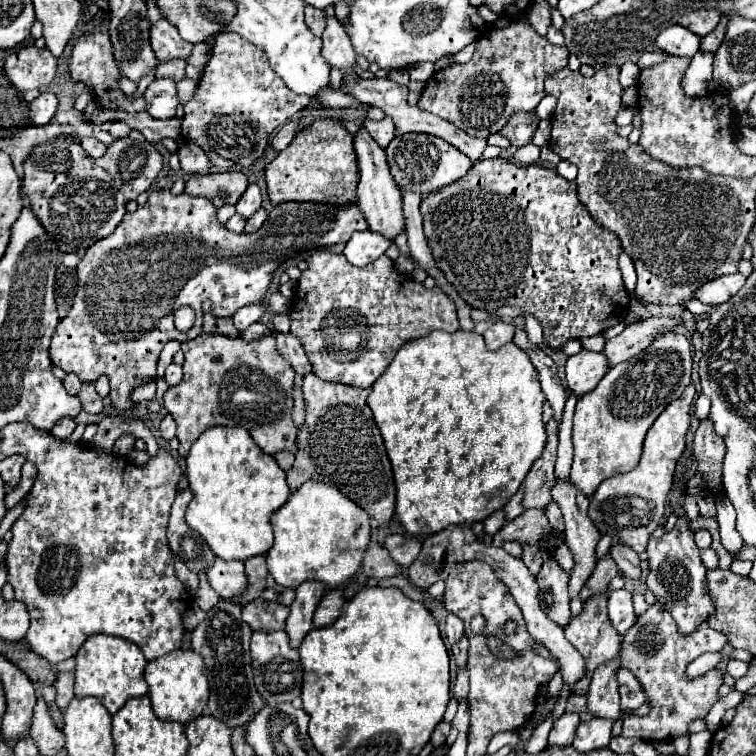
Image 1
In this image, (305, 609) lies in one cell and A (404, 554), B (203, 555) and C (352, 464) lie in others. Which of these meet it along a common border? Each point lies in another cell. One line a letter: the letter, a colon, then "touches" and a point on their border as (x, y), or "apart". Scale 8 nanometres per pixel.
A: apart
B: apart
C: apart

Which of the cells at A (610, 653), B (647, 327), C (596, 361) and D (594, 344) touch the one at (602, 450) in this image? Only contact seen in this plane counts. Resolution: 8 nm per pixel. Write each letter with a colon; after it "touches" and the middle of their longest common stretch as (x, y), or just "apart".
A: apart
B: touches (642, 349)
C: touches (596, 385)
D: apart

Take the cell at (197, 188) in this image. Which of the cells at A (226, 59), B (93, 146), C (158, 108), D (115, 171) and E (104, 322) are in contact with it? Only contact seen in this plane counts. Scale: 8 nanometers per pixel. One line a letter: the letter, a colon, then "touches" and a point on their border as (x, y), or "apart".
A: touches (231, 170)
B: apart
C: apart
D: apart
E: touches (202, 197)

